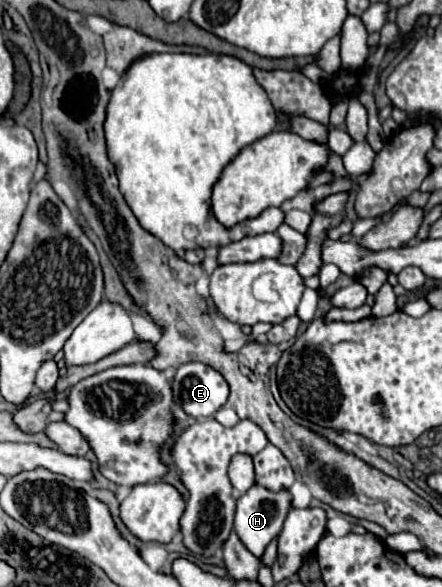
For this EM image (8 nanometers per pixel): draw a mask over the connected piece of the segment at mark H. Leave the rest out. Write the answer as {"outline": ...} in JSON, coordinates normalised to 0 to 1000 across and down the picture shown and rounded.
{"outline":[[[572,826],[563,836],[554,836],[541,850],[536,850],[536,867],[532,867],[532,891],[527,901],[541,911],[545,925],[554,925],[554,932],[563,932],[563,939],[572,939],[572,945],[581,945],[581,952],[595,949],[604,928],[618,922],[618,915],[636,905],[640,888],[649,881],[658,860],[658,843],[654,836],[636,836],[636,840],[618,840],[604,836],[600,830]]]}

